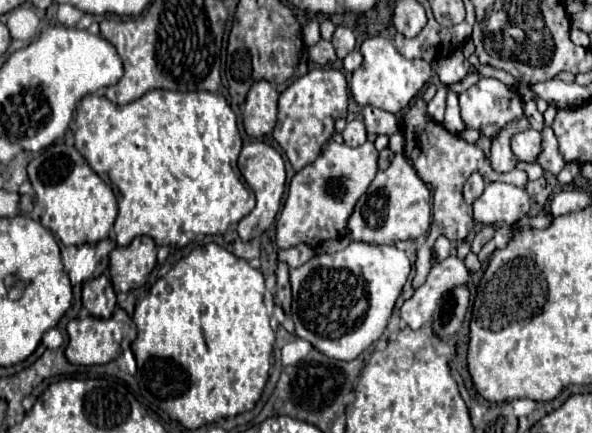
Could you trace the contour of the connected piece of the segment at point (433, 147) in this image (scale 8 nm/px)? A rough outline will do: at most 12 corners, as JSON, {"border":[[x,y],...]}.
{"border":[[423,98],[403,114],[407,160],[437,190],[431,240],[463,242],[475,228],[463,184],[527,184],[497,174],[477,144],[427,116]]}

